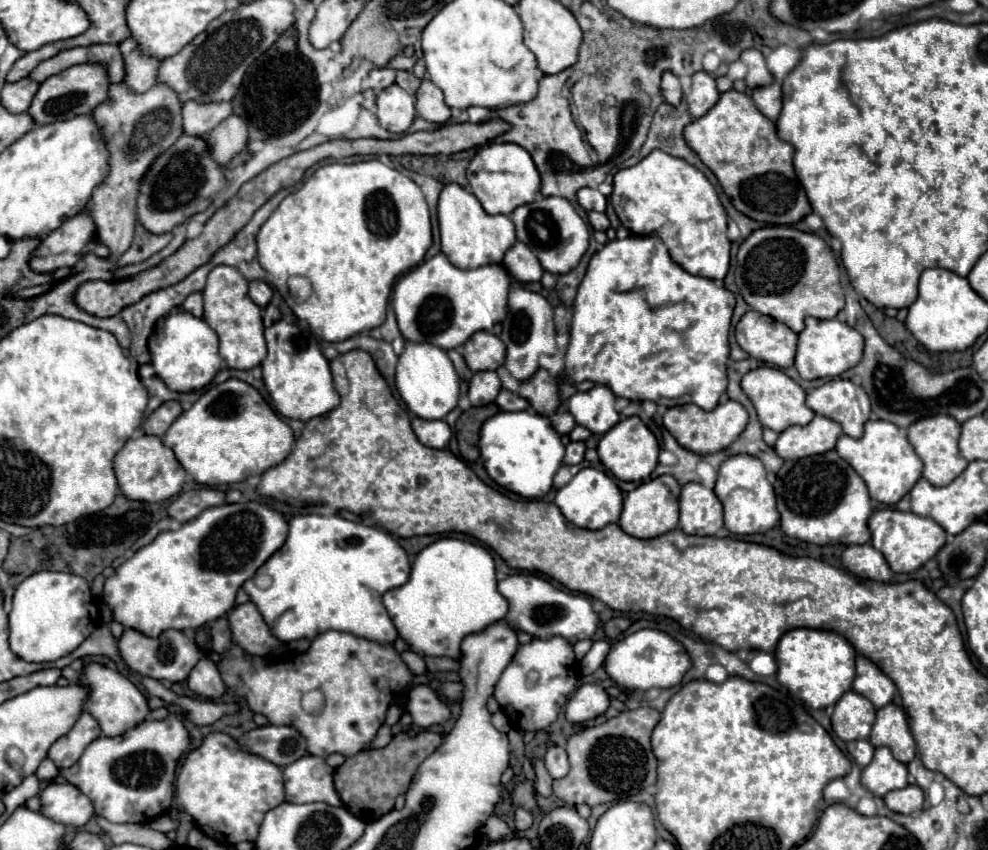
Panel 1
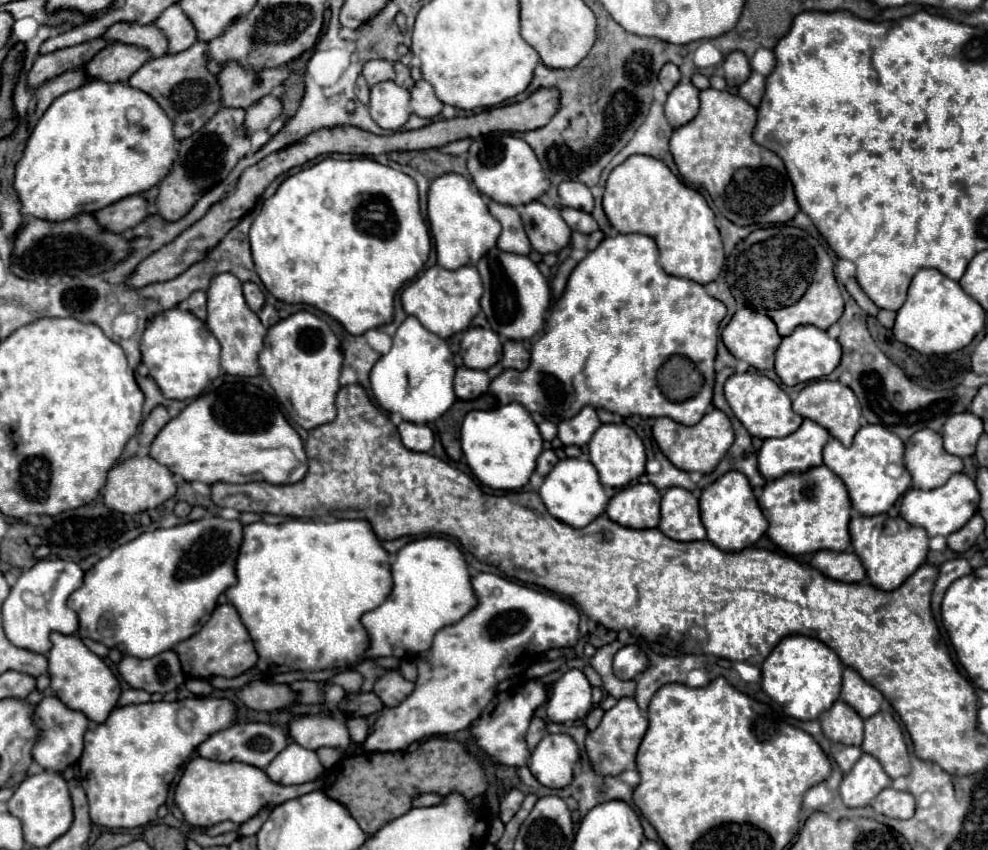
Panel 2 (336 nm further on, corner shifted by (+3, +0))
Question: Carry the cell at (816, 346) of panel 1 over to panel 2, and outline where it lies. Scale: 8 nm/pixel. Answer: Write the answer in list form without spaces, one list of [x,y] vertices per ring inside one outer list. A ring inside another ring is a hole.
[[[811,324],[797,326],[791,336],[783,338],[781,346],[775,352],[775,372],[787,386],[829,376],[839,362],[841,362],[841,344],[835,338],[831,338],[825,330]]]

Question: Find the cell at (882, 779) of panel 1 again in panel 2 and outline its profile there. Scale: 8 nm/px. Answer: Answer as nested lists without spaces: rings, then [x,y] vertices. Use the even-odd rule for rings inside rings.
[[[863,754],[859,762],[851,768],[851,772],[845,774],[839,792],[843,802],[855,808],[855,806],[867,806],[881,790],[889,788],[891,784],[893,780],[885,774],[879,760],[869,754]]]

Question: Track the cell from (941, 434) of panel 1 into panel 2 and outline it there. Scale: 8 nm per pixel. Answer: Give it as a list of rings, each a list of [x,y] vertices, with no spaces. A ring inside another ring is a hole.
[[[921,428],[905,442],[905,466],[913,476],[913,486],[921,488],[921,490],[939,488],[941,484],[945,484],[945,480],[949,480],[949,476],[963,470],[961,458],[947,454],[941,444],[941,434],[933,432],[931,428]]]

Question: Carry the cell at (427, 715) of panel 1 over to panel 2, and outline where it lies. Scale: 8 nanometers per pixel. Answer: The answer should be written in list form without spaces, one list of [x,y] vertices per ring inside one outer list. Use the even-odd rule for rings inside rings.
[[[389,670],[383,678],[379,678],[373,686],[373,692],[381,698],[385,706],[397,706],[413,692],[415,684],[405,680],[399,670]]]

